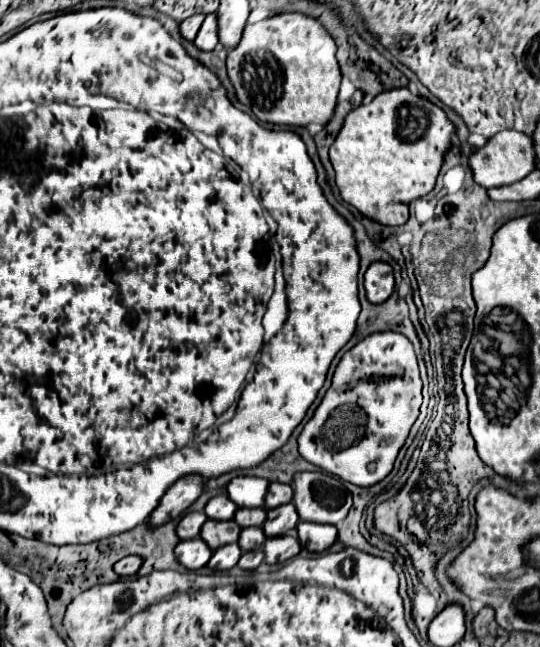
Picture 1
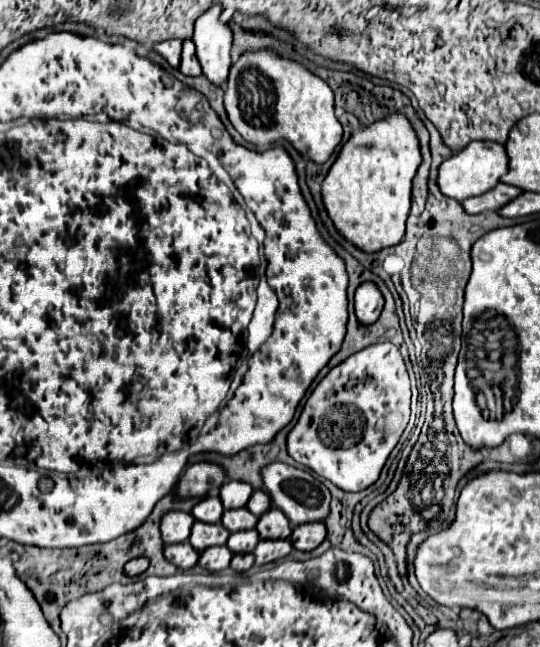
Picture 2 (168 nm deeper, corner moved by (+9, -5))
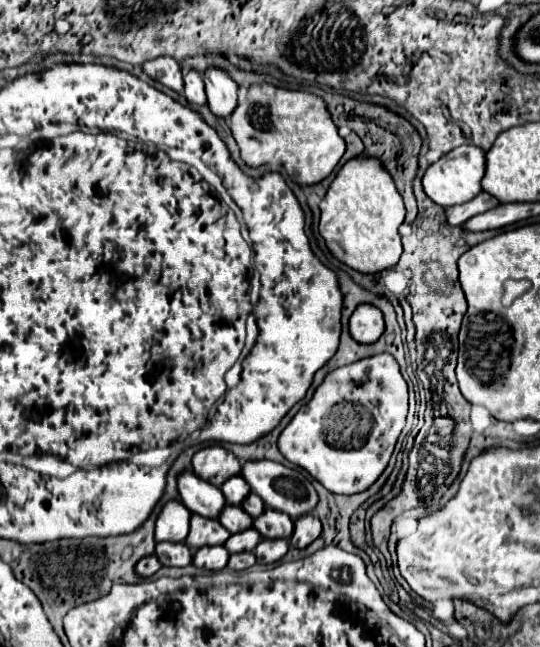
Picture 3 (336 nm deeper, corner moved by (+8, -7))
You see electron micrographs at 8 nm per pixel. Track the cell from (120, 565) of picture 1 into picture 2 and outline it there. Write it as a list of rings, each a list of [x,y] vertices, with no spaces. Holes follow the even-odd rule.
[[[137,557],[137,559],[131,559],[127,565],[125,565],[125,573],[127,575],[141,575],[143,571],[147,571],[149,567],[149,559],[147,557]]]

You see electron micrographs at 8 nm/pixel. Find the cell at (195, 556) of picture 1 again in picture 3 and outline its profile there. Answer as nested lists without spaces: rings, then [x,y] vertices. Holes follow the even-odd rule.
[[[158,543],[156,557],[162,565],[170,567],[186,567],[192,563],[192,551],[186,543]]]

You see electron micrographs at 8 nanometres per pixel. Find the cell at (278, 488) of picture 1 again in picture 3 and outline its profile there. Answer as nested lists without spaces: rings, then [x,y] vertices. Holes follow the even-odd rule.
[[[250,493],[250,495],[244,499],[242,507],[244,507],[244,511],[246,511],[248,515],[252,515],[252,517],[258,517],[258,515],[266,509],[264,501],[260,501],[260,497],[256,497],[256,493]]]

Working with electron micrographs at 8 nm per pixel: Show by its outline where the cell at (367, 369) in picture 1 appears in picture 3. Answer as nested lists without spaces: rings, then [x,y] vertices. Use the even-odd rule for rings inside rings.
[[[380,353],[376,357],[366,357],[364,361],[356,361],[352,365],[344,365],[326,375],[326,379],[316,389],[314,397],[308,401],[306,409],[298,413],[300,425],[292,425],[290,431],[298,431],[298,437],[306,439],[312,435],[312,441],[278,441],[280,453],[294,465],[306,469],[314,479],[318,479],[328,491],[354,495],[366,491],[386,469],[394,445],[406,425],[408,413],[408,385],[400,373],[400,365],[390,353]]]

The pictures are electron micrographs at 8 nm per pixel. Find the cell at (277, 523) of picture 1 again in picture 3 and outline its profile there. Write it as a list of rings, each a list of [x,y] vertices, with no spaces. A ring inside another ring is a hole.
[[[266,509],[254,519],[254,527],[264,539],[288,539],[294,531],[294,523],[288,515],[276,513],[276,509]]]

